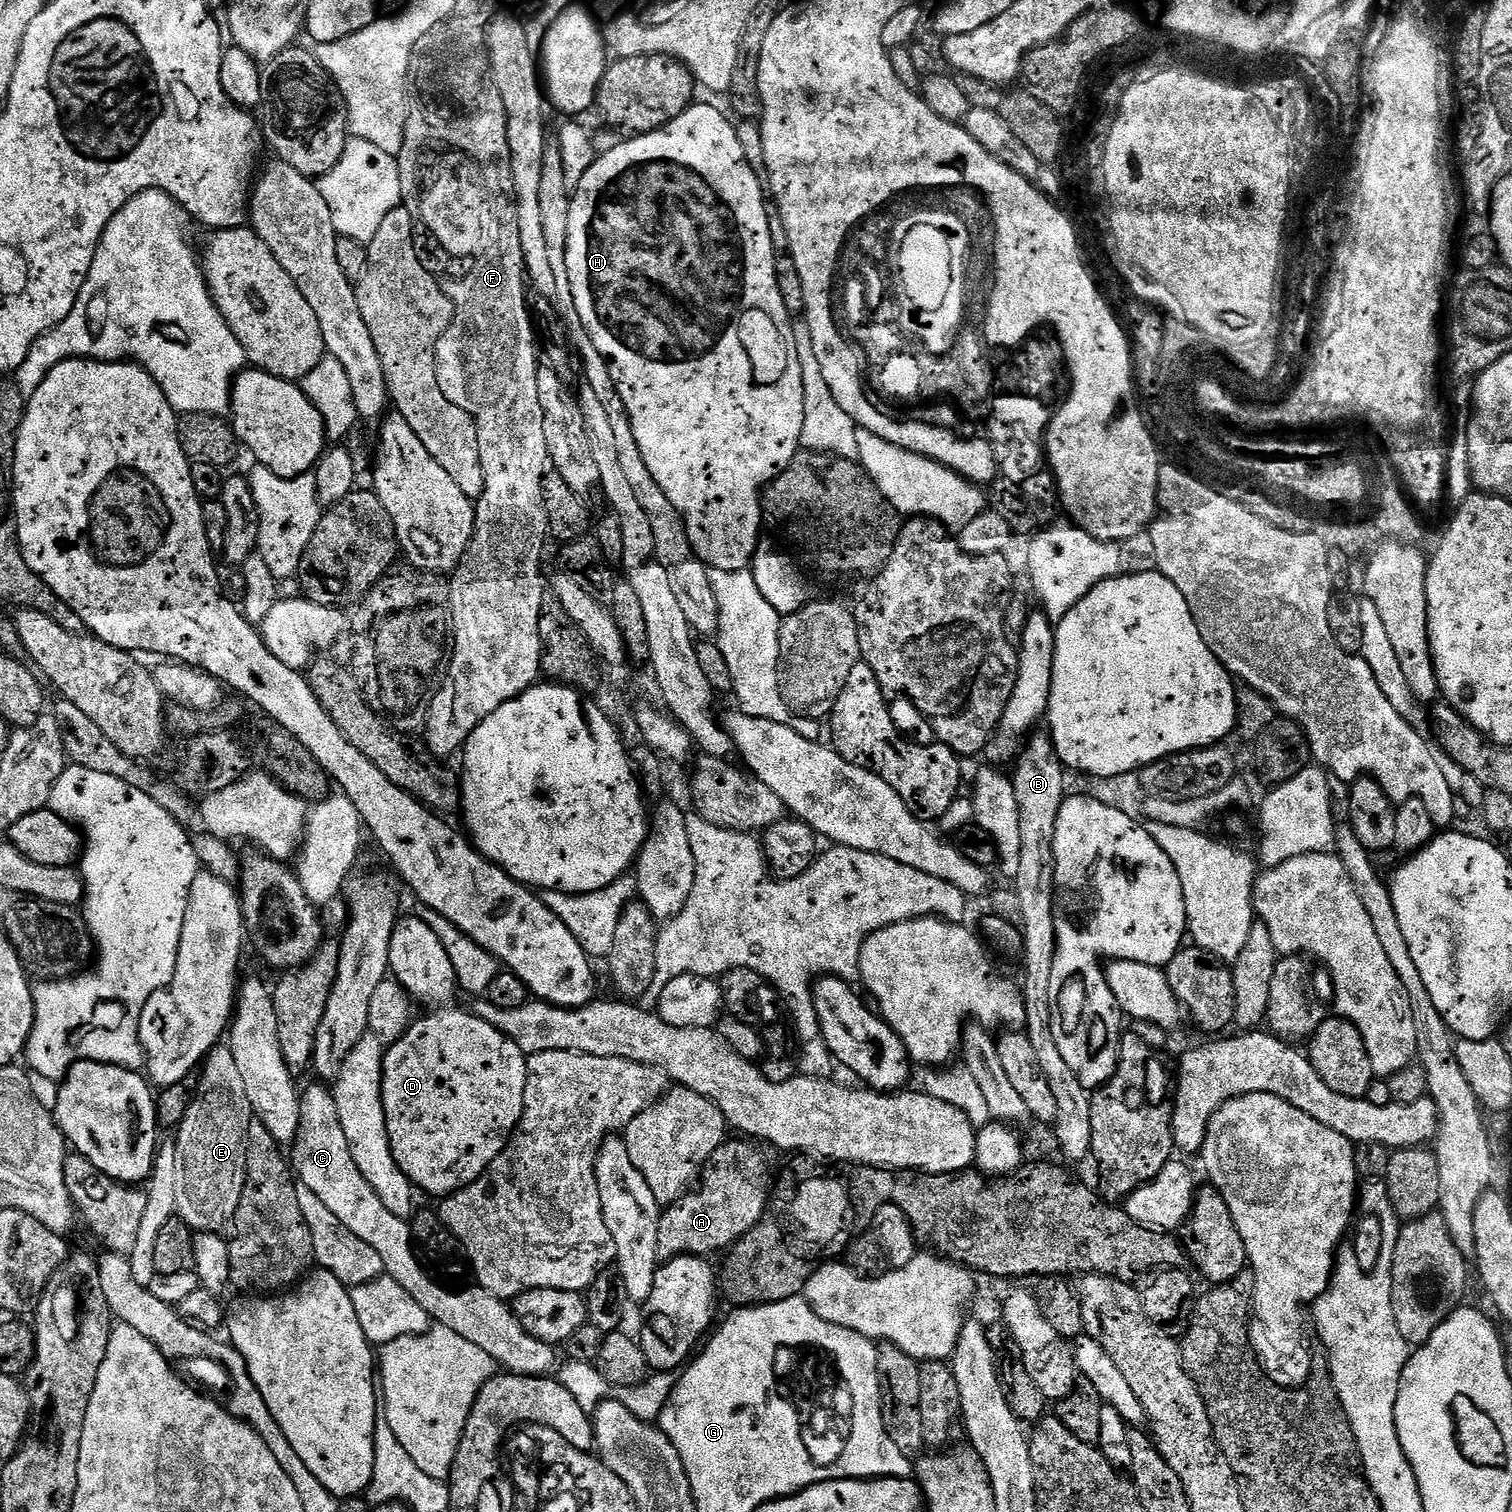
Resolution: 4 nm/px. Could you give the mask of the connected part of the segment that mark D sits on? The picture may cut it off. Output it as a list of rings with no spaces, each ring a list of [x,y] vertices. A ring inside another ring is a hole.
[[[440,1008],[429,1016],[417,1019],[408,1027],[404,1037],[397,1040],[384,1053],[384,1073],[382,1074],[382,1102],[386,1110],[386,1122],[390,1134],[390,1146],[400,1169],[421,1193],[433,1192],[436,1198],[443,1198],[451,1193],[459,1192],[467,1184],[475,1182],[488,1167],[498,1159],[504,1147],[508,1145],[515,1131],[520,1126],[524,1113],[524,1091],[528,1077],[528,1062],[526,1053],[510,1038],[506,1038],[490,1022],[482,1022],[471,1011],[463,1012],[460,1008]]]

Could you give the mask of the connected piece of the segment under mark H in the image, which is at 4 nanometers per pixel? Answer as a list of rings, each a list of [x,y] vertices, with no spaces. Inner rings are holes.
[[[696,102],[669,124],[653,132],[621,139],[614,150],[597,156],[590,170],[582,174],[582,182],[578,182],[571,193],[569,216],[576,220],[576,224],[572,224],[576,232],[572,232],[572,240],[566,238],[565,252],[578,317],[592,337],[594,347],[609,366],[610,377],[625,403],[642,459],[684,521],[692,550],[708,568],[742,572],[751,565],[752,556],[762,539],[762,493],[771,480],[786,470],[788,463],[802,448],[803,384],[802,367],[795,349],[794,334],[791,333],[792,320],[788,316],[788,304],[784,301],[785,289],[776,276],[778,255],[772,248],[770,226],[767,224],[766,188],[746,162],[736,127],[714,105]],[[628,344],[632,344],[632,348],[640,344],[640,352],[628,352]]]

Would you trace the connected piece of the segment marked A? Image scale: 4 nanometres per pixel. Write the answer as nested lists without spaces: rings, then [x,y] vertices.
[[[732,1138],[725,1139],[718,1150],[714,1150],[711,1160],[704,1163],[704,1167],[698,1177],[698,1185],[700,1189],[689,1191],[687,1194],[675,1200],[673,1204],[667,1205],[660,1213],[660,1225],[658,1226],[658,1257],[661,1261],[673,1260],[675,1256],[703,1256],[705,1258],[711,1257],[711,1252],[723,1253],[725,1250],[732,1247],[737,1240],[740,1240],[745,1234],[750,1231],[755,1224],[760,1223],[764,1218],[764,1211],[768,1208],[768,1198],[770,1195],[770,1180],[768,1184],[768,1160],[759,1152],[755,1143],[749,1142],[744,1138],[736,1138],[740,1140],[732,1140]]]

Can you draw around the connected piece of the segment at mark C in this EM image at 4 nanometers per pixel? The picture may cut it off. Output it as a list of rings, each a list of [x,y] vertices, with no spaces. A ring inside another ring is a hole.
[[[315,1083],[306,1090],[304,1088],[300,1097],[300,1128],[291,1145],[293,1148],[290,1149],[290,1161],[295,1175],[307,1191],[322,1198],[322,1202],[333,1211],[334,1216],[342,1222],[342,1226],[346,1226],[346,1230],[350,1230],[350,1234],[358,1234],[358,1238],[362,1238],[362,1242],[370,1242],[370,1246],[374,1246],[374,1250],[378,1250],[378,1254],[382,1254],[384,1271],[394,1278],[394,1282],[404,1280],[408,1284],[408,1260],[412,1260],[416,1256],[409,1221],[398,1218],[398,1214],[390,1214],[390,1210],[386,1210],[386,1206],[382,1206],[382,1198],[378,1198],[378,1194],[374,1192],[370,1182],[358,1168],[358,1162],[354,1162],[352,1147],[350,1142],[346,1142],[348,1129],[337,1093],[327,1083]]]

